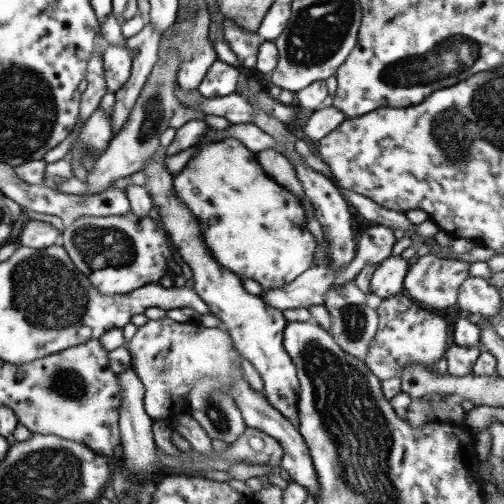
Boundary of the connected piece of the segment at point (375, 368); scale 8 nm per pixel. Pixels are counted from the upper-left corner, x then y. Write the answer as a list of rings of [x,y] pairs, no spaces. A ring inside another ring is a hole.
[[[402,294],[382,300],[378,314],[378,329],[369,344],[365,365],[381,380],[401,376],[405,366],[411,364],[430,364],[445,356],[450,334],[450,322],[442,316],[432,314],[429,310],[420,308],[410,298]]]

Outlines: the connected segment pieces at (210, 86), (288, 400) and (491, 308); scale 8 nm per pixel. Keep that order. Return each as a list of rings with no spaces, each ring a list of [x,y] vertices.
[[[219,59],[212,63],[198,90],[206,98],[228,96],[238,91],[240,70]]]
[[[155,154],[141,171],[147,172],[149,176],[145,187],[154,206],[158,208],[162,222],[174,243],[173,246],[182,256],[180,261],[192,270],[190,284],[200,299],[208,305],[210,313],[214,313],[224,323],[232,339],[233,347],[258,370],[263,381],[262,388],[266,401],[297,427],[300,422],[298,410],[300,382],[292,357],[283,345],[283,333],[287,320],[278,308],[270,306],[259,296],[248,294],[240,277],[214,261],[208,245],[203,241],[198,221],[191,210],[188,210],[187,206],[173,194],[171,184],[174,174],[170,174],[165,169],[163,162],[166,158],[166,155]]]
[[[469,277],[460,286],[457,303],[462,310],[468,311],[471,317],[476,314],[482,315],[482,318],[496,316],[502,308],[499,289],[494,288],[484,278]]]

